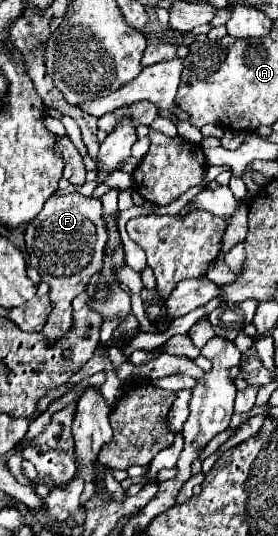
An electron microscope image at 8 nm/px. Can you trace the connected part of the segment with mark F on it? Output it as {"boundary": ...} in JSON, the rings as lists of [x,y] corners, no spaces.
{"boundary":[[[53,193],[43,211],[27,225],[25,245],[29,251],[29,263],[41,273],[41,279],[49,285],[49,299],[53,311],[41,329],[49,341],[63,337],[71,327],[71,299],[83,293],[89,277],[101,271],[103,249],[107,243],[107,229],[103,223],[101,201],[81,193],[59,195]]]}

